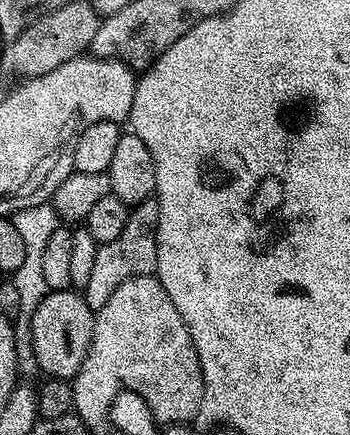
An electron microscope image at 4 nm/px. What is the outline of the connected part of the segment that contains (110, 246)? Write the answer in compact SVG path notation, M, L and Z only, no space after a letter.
M155 199L140 201L138 205L132 206L129 210L129 218L123 232L106 245L97 246L97 254L95 255L95 263L92 264L91 279L88 280L84 287L83 296L85 302L89 304L89 308L96 311L103 307L103 303L107 303L107 299L111 299L111 295L115 295L115 290L123 287L123 283L127 283L127 279L135 279L136 277L151 277L157 272L157 228L159 227L159 203Z

